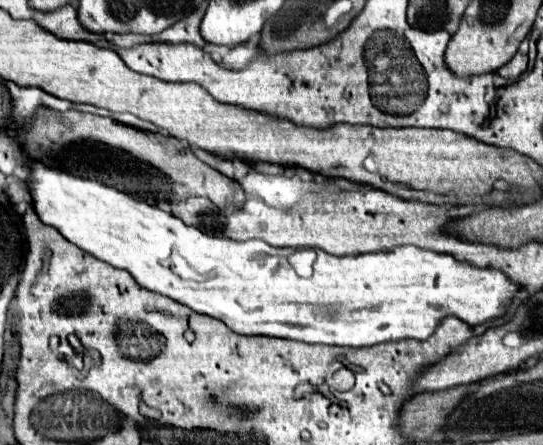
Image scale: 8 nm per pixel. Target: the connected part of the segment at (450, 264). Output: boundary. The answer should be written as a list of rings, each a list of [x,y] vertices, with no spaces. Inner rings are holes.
[[[41,162],[31,164],[33,176],[29,178],[29,190],[35,212],[45,224],[57,228],[69,242],[93,254],[95,258],[115,268],[127,270],[139,286],[185,304],[199,314],[219,318],[237,334],[261,334],[309,344],[355,348],[403,338],[427,340],[439,320],[451,314],[469,326],[503,316],[507,302],[519,288],[499,270],[481,270],[459,262],[449,254],[437,254],[417,246],[399,246],[391,252],[369,252],[359,256],[331,256],[323,250],[317,250],[313,276],[301,278],[289,262],[289,256],[297,252],[295,248],[275,248],[263,240],[237,242],[229,238],[207,236],[201,230],[183,224],[171,212],[147,202],[139,202],[115,188],[103,186],[95,180],[83,180],[65,172],[57,172],[43,166]]]

